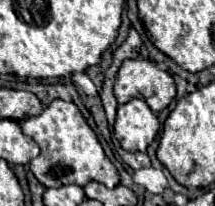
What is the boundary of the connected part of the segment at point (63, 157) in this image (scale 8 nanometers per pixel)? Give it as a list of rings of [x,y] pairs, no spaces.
[[[55,99],[49,103],[41,115],[27,117],[21,121],[21,129],[29,135],[41,149],[39,157],[35,157],[29,167],[39,183],[45,187],[63,187],[63,185],[79,185],[85,187],[89,181],[99,181],[103,185],[117,187],[119,173],[105,155],[95,131],[89,127],[87,119],[81,115],[75,103]]]

